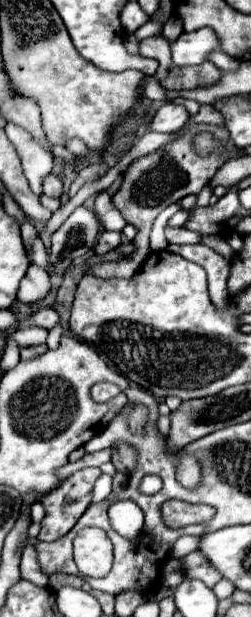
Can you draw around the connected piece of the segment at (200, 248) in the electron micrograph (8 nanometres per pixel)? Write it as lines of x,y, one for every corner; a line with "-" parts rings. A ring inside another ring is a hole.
169,245
171,253
177,253
197,265
201,265
209,275
209,295
217,307
227,305
227,280
229,277
229,263
205,245

